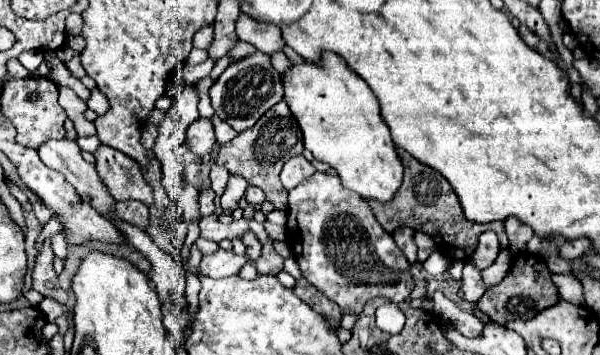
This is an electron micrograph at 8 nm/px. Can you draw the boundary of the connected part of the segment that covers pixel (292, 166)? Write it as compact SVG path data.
M293 156L281 170L281 182L287 190L293 190L297 184L301 184L313 174L315 174L315 168L311 166L311 162L307 162L303 156Z

